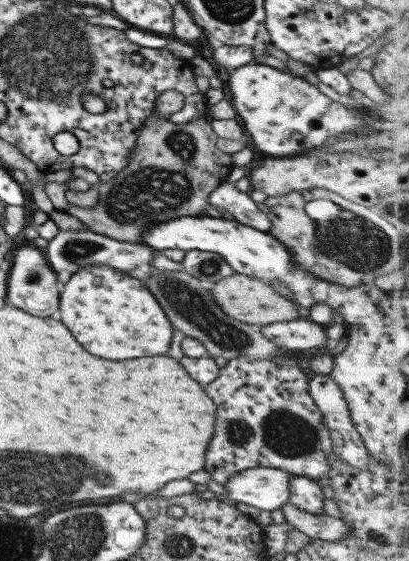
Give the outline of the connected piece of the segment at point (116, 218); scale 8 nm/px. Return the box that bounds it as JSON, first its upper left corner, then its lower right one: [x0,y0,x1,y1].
[66,89,234,242]

